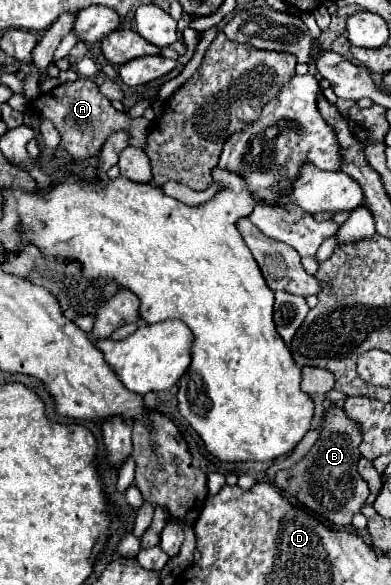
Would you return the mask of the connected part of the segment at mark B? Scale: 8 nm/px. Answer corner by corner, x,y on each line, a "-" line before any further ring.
326,400
326,412
324,412
324,424
320,430
320,438
316,444
308,450
308,454
296,462
288,470
278,470
274,484
284,490
284,494
294,496
298,502
308,506
310,510
322,514
326,520
330,520
334,526
344,528
350,526
350,520
356,512
360,512
362,504
366,502
370,490
368,484
358,476
356,464
360,460
360,426
348,414
344,408
332,400

